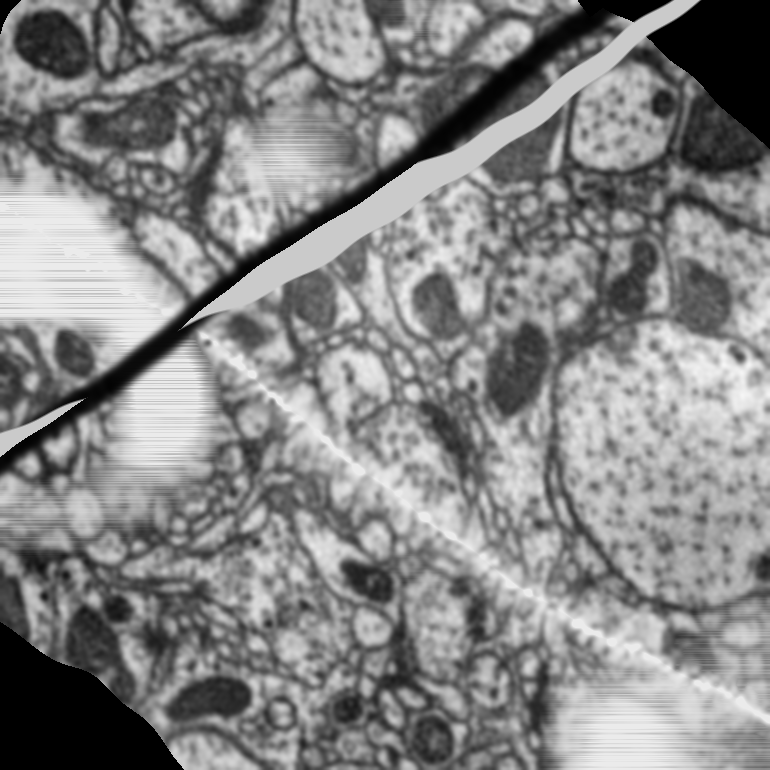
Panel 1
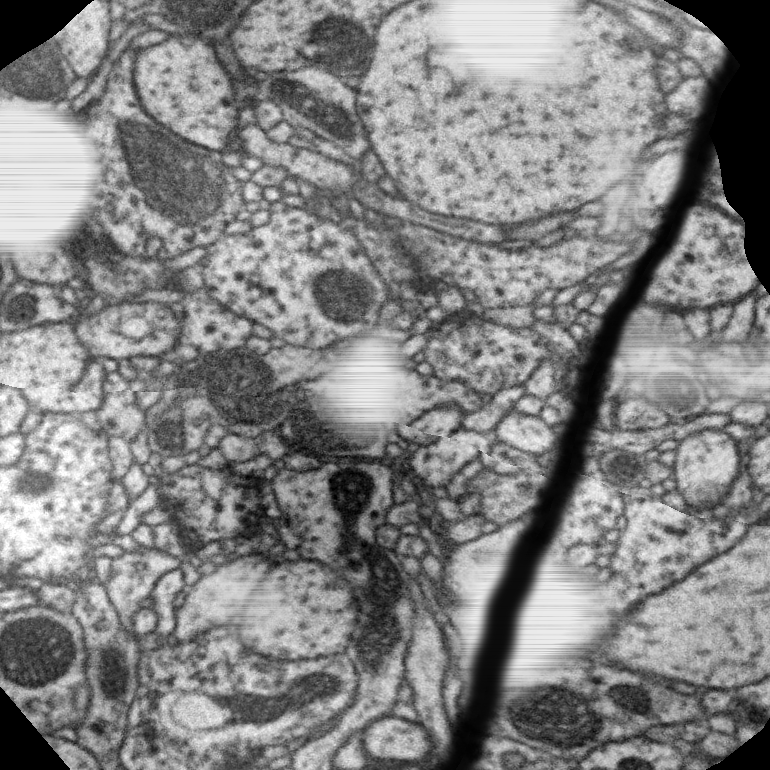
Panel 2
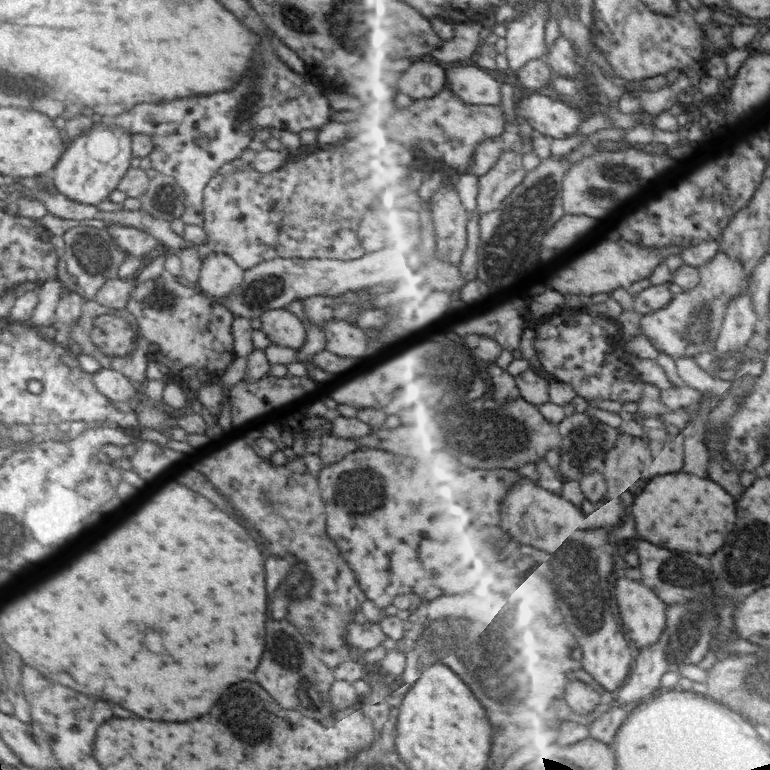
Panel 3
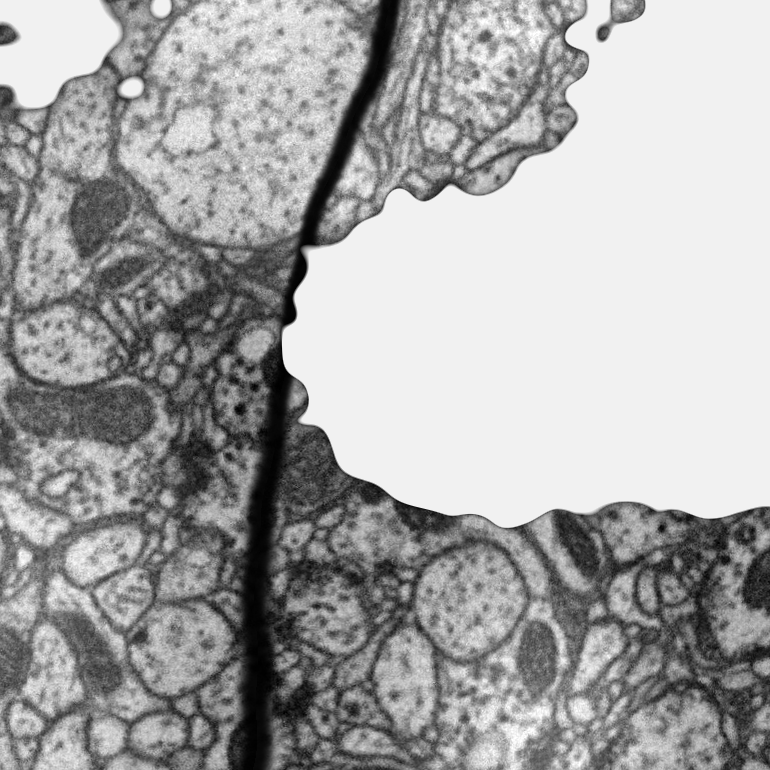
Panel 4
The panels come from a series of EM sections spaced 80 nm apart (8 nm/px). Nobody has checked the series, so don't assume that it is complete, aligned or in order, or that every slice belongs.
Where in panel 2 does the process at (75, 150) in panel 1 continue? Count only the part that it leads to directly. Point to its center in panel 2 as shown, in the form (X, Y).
(134, 574)

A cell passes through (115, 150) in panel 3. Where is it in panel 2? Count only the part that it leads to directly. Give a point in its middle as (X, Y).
(706, 462)

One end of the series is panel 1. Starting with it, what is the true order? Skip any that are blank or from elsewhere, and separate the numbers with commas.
1, 3, 2, 4

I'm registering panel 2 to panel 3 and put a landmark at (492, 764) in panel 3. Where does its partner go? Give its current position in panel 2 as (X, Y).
(120, 77)

